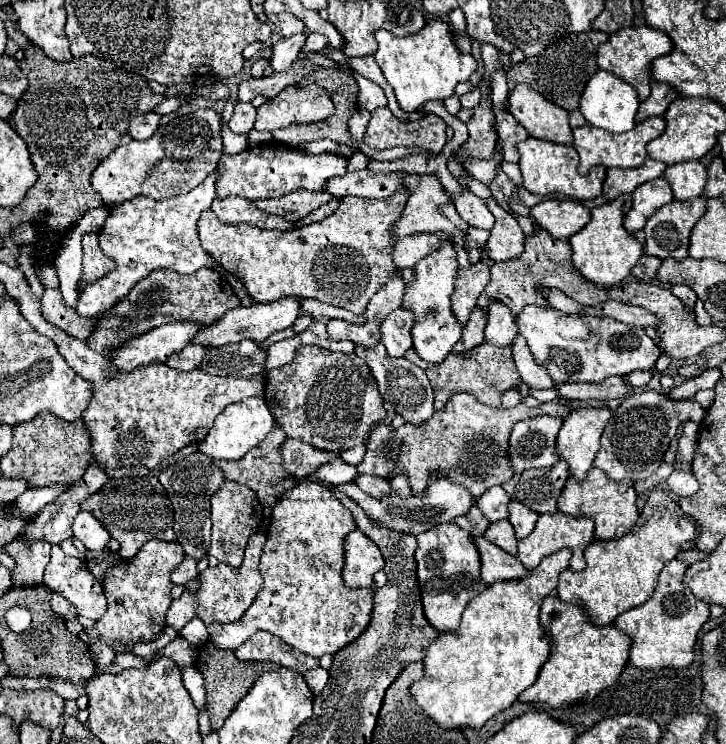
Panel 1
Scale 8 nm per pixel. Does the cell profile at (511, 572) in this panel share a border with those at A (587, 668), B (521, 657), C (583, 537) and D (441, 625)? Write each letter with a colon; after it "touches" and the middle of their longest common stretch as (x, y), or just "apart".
A: apart
B: touches (508, 579)
C: touches (521, 562)
D: touches (479, 561)

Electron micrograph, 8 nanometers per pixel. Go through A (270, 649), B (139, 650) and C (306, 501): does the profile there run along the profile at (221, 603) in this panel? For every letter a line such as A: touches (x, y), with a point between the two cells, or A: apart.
A: apart
B: touches (172, 628)
C: touches (261, 586)

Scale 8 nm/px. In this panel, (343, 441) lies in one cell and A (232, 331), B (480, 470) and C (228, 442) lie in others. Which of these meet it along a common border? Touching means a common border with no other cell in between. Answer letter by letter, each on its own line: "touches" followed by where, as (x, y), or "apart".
A: apart
B: touches (371, 431)
C: touches (268, 407)

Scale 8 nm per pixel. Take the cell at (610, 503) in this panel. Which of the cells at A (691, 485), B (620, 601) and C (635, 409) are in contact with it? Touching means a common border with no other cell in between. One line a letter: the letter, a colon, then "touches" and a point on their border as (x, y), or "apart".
A: apart
B: touches (622, 535)
C: touches (614, 479)

